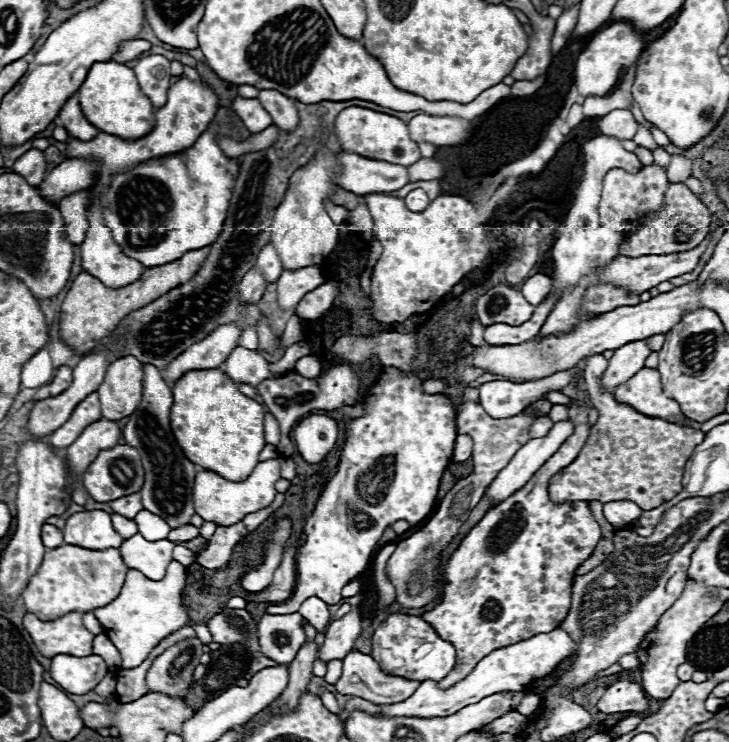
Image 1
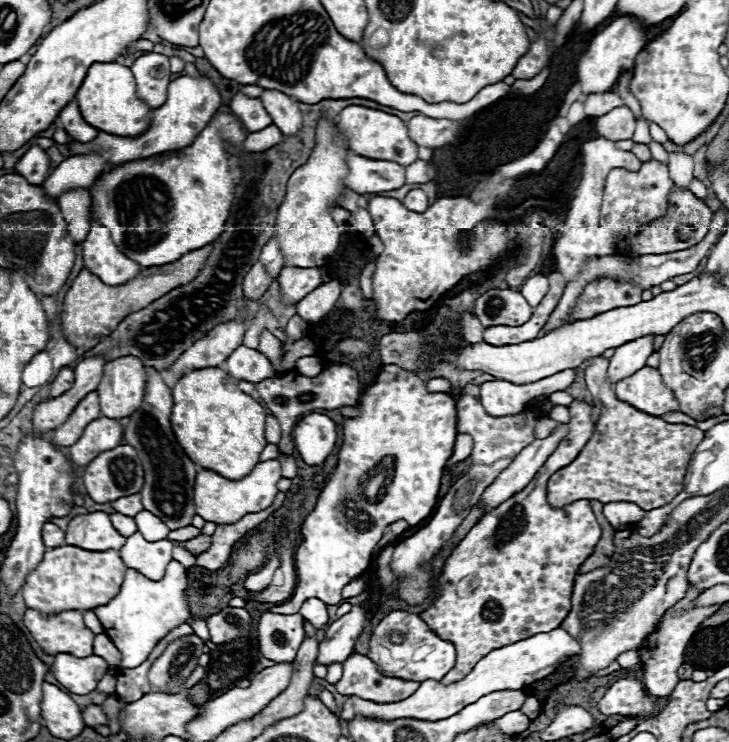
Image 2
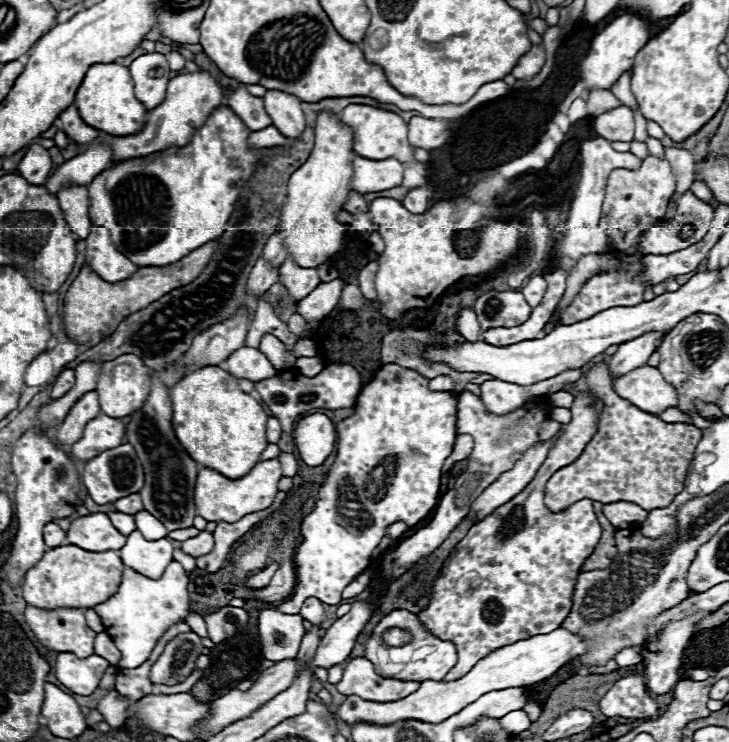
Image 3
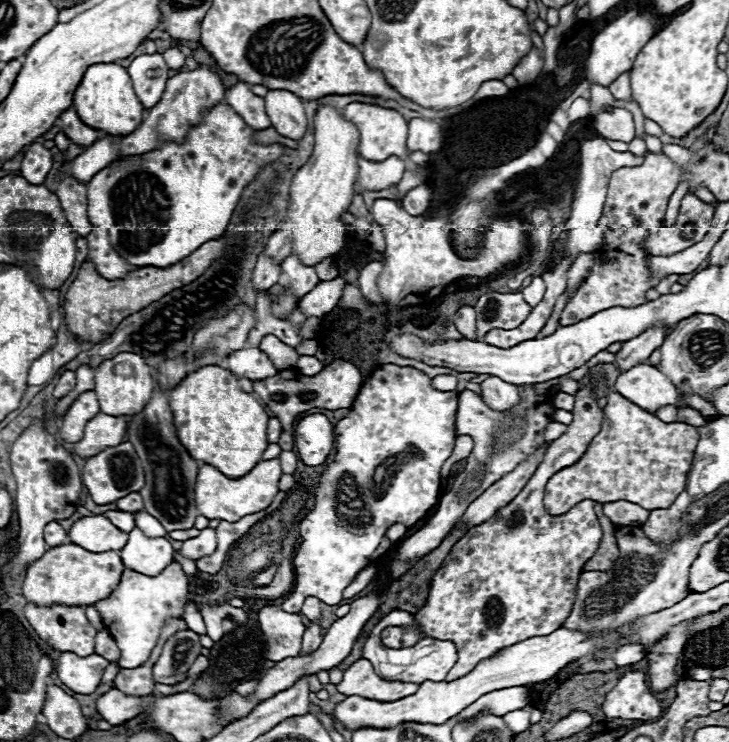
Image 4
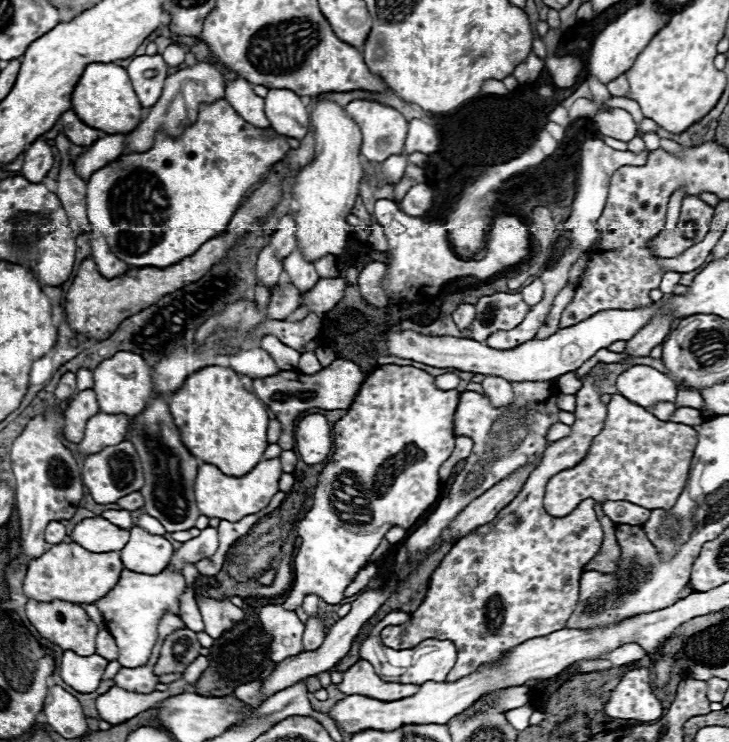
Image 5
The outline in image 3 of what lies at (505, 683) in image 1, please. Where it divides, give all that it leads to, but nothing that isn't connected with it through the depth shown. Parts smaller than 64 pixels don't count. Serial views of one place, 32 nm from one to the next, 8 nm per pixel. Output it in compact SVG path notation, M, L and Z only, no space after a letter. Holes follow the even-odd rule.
M558 628L550 634L538 634L526 640L520 640L516 644L510 644L506 648L500 648L492 652L490 656L482 658L464 678L454 682L434 682L426 680L420 684L420 688L396 702L372 702L362 700L358 696L348 696L336 710L336 718L346 722L348 726L354 726L358 722L366 724L378 724L378 726L390 726L400 720L418 720L418 722L444 722L446 718L458 714L462 708L478 700L486 692L502 690L502 688L520 688L530 686L534 682L542 682L550 676L554 676L564 664L570 660L582 656L588 652L588 642L580 634L572 634L564 628Z

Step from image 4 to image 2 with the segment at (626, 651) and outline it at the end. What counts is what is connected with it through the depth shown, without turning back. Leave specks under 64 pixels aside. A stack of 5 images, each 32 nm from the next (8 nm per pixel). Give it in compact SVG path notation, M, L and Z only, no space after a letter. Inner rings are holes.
M628 650L628 652L622 652L616 662L622 666L622 668L630 668L630 666L636 666L640 662L640 656L638 656L638 650Z

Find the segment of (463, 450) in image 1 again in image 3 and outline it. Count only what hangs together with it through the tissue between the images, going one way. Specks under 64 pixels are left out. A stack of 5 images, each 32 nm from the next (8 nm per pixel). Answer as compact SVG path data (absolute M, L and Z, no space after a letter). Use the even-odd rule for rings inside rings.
M460 434L460 436L456 438L456 444L454 444L454 450L452 450L450 458L448 458L448 460L444 462L444 466L442 466L442 474L446 476L446 474L448 474L448 470L450 470L456 462L460 462L460 460L468 458L468 456L470 456L470 452L472 452L472 446L474 446L472 438L470 438L468 434Z

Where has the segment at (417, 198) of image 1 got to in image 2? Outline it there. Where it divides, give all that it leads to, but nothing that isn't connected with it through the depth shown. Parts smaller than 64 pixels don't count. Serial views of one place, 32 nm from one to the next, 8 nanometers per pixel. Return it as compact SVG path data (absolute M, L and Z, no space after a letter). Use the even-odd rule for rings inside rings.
M416 188L416 190L410 190L408 196L404 198L404 206L412 212L424 212L428 208L428 196L424 190Z

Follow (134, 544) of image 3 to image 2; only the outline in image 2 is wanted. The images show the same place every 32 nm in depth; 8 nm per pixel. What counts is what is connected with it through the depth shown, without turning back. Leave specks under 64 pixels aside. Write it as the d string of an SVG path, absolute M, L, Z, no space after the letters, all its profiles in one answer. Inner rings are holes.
M134 532L120 548L120 556L128 568L134 568L150 580L160 580L166 564L172 560L172 550L174 544L170 540L148 542L140 532Z

